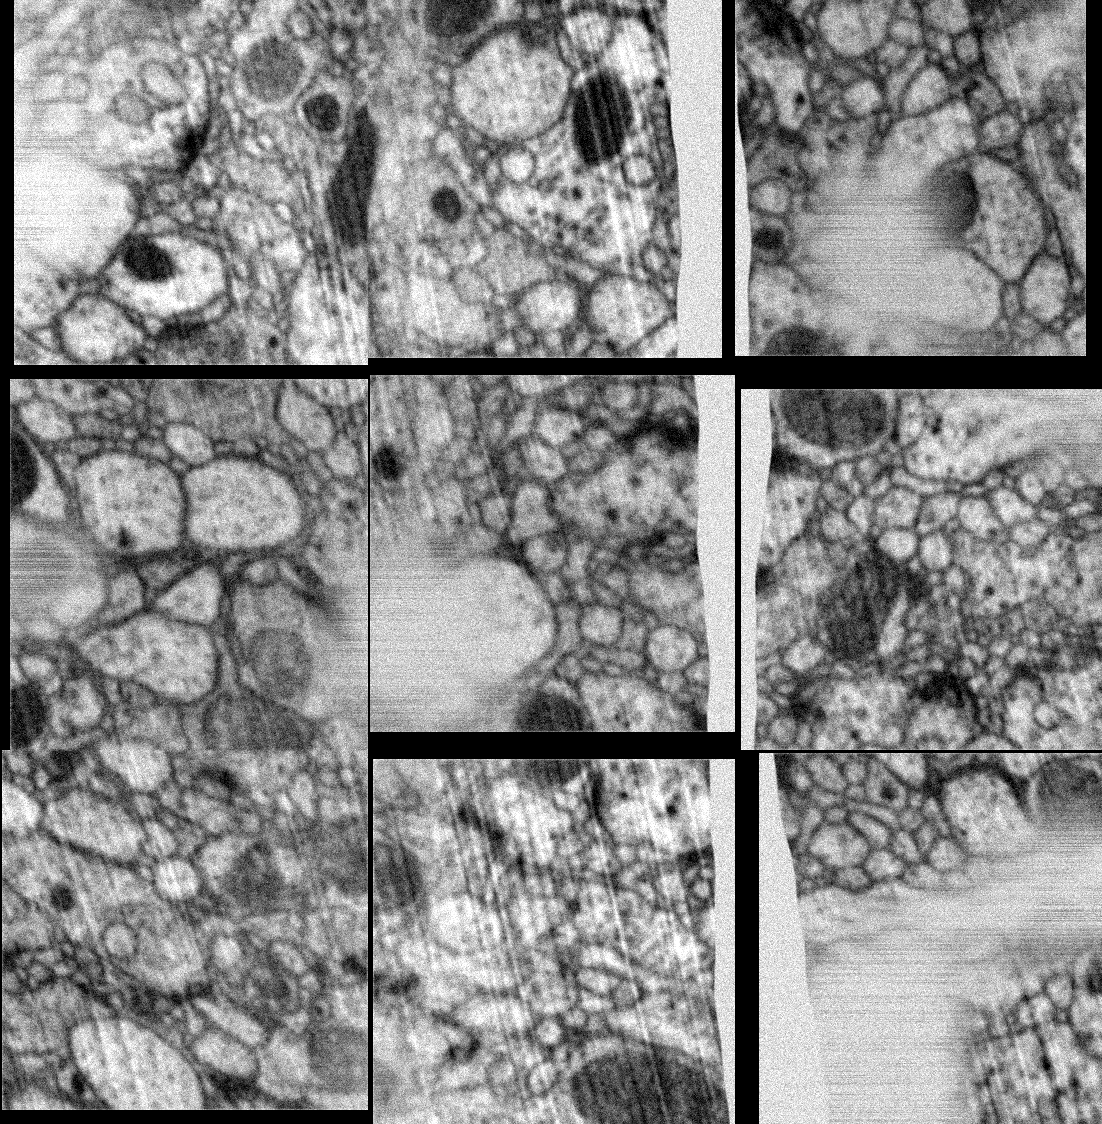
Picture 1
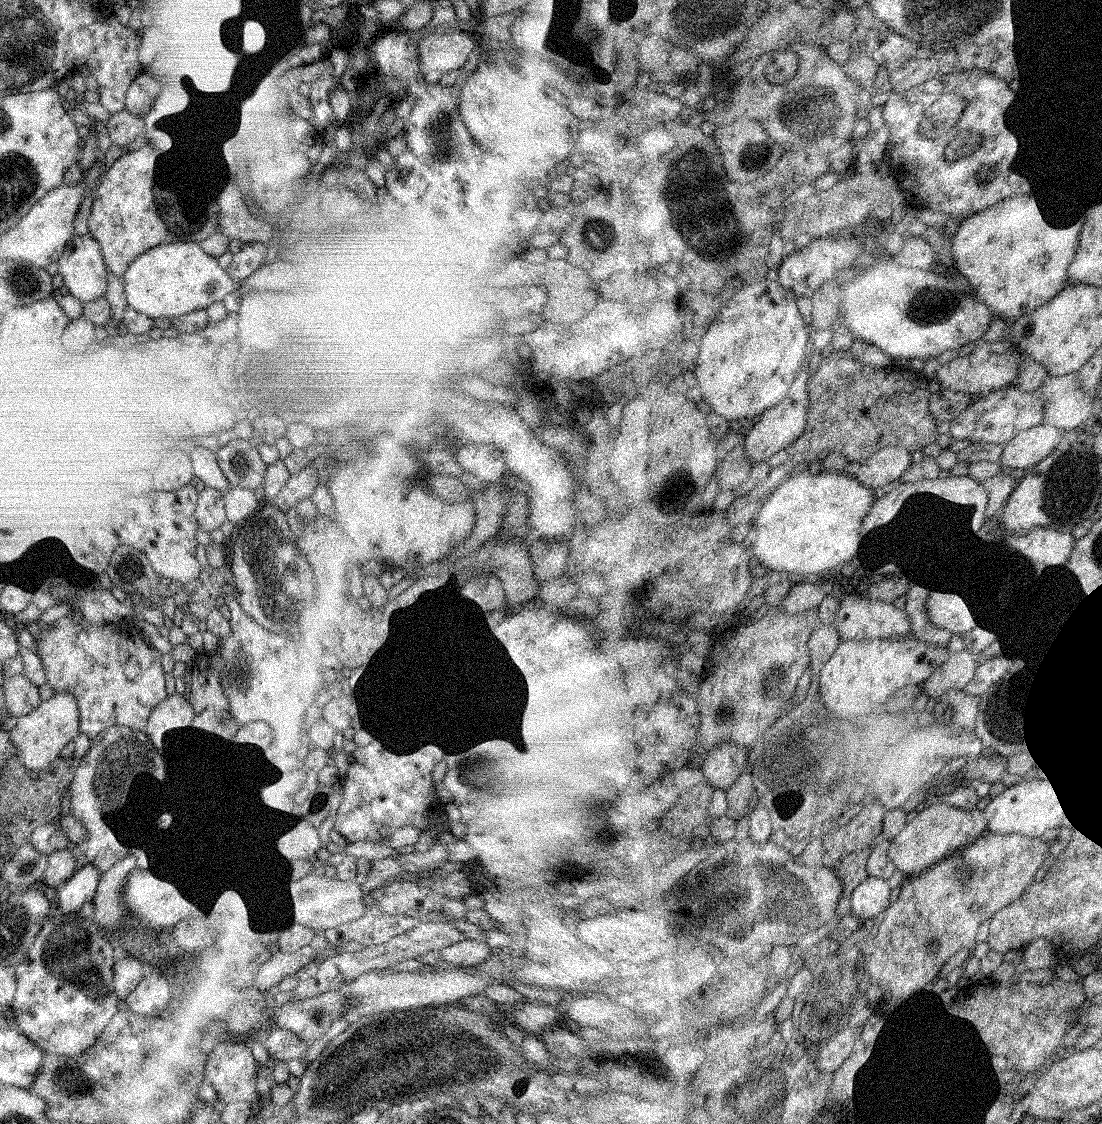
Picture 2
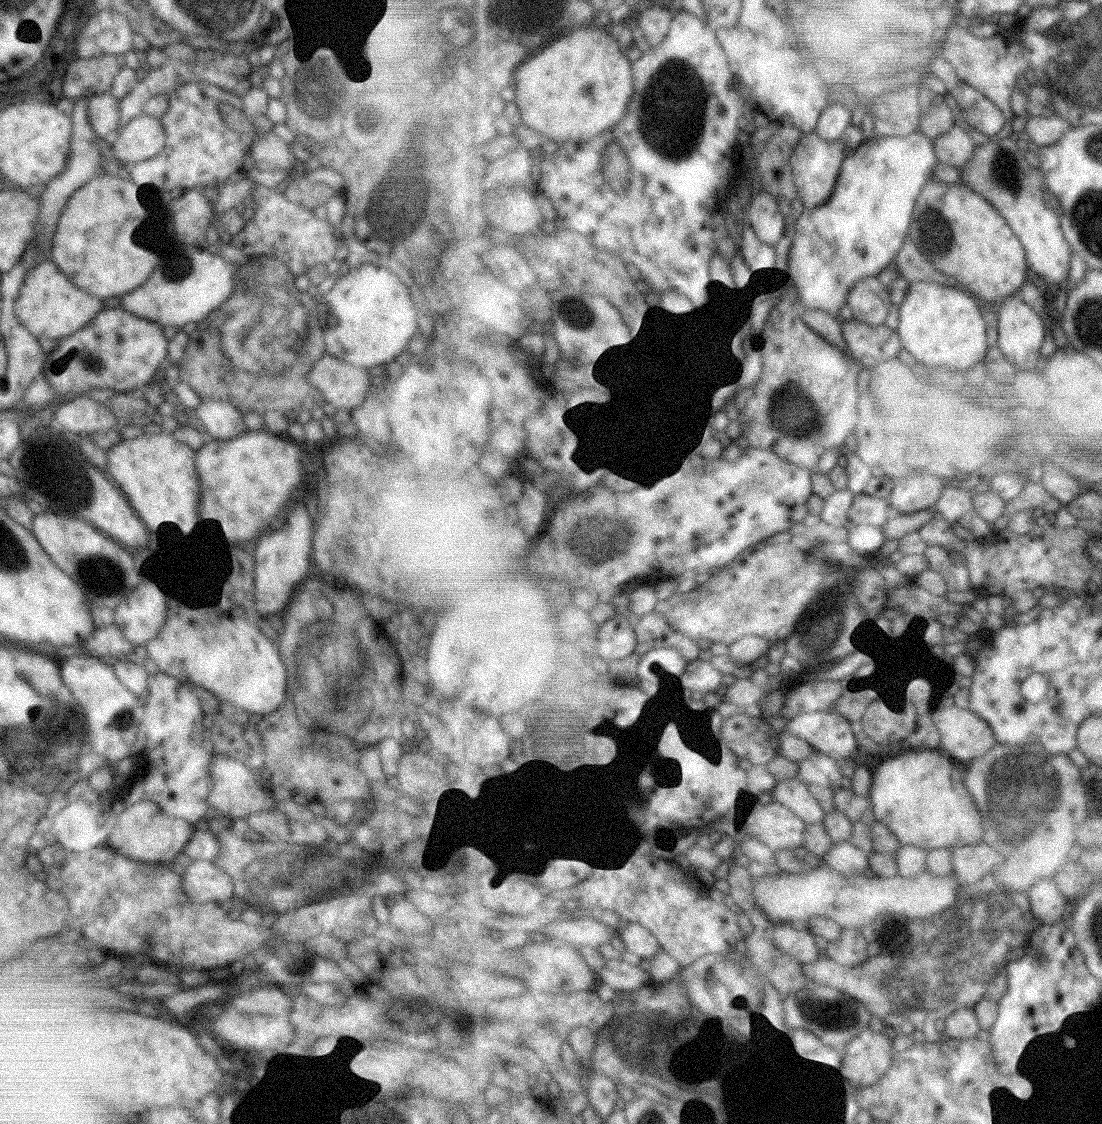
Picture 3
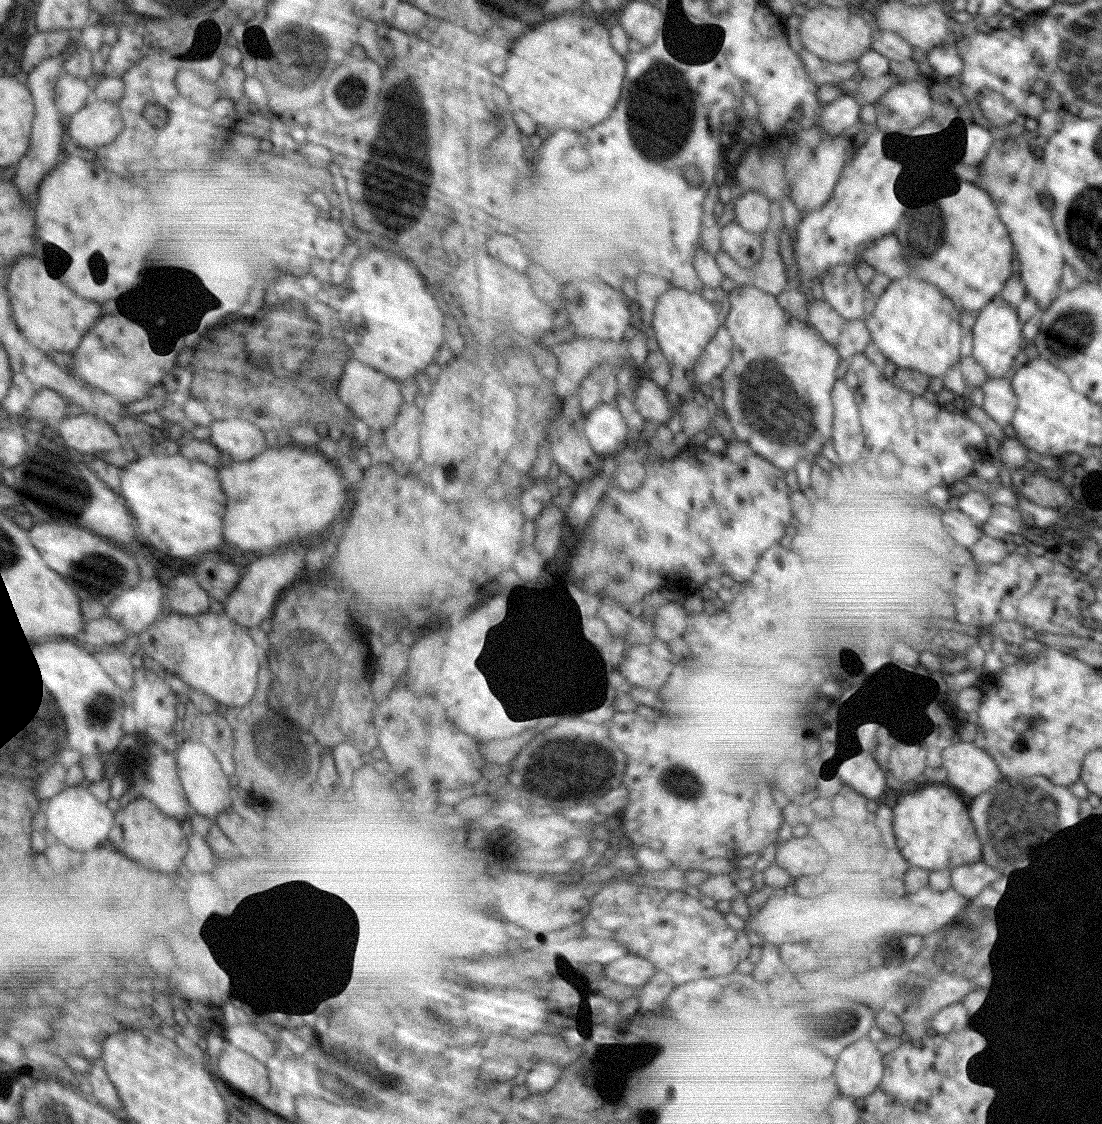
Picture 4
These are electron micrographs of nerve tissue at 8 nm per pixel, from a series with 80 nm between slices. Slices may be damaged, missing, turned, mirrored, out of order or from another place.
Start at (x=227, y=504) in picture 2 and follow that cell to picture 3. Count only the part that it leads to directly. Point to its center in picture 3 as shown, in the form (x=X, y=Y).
(x=867, y=539)

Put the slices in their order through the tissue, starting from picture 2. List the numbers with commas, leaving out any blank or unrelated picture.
2, 1, 4, 3

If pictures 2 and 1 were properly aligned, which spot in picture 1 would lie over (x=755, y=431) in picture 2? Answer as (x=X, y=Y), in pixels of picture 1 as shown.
(x=320, y=418)

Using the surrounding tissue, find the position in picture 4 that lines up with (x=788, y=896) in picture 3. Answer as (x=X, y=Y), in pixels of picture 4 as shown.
(x=801, y=920)

